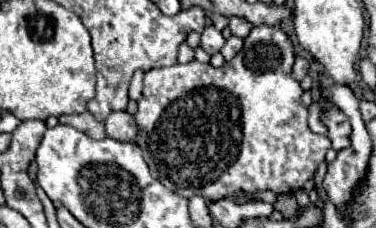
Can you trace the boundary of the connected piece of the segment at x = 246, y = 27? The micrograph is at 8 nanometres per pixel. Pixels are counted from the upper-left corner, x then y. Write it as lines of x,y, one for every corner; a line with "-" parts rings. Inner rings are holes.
232,16
232,18
230,18
230,26
228,26
228,28
232,30
232,34
234,34
234,36
238,36
238,38
246,38
246,36
250,34
250,30
252,30
252,24
250,24
248,20
244,20
244,18

